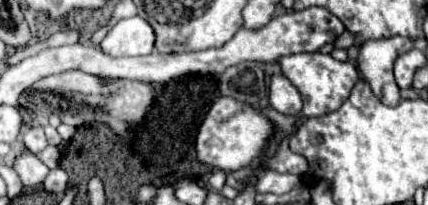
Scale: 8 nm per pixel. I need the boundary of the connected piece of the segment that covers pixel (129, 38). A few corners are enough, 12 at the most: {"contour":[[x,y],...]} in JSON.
{"contour":[[118,20],[100,42],[108,56],[148,56],[154,30]]}

